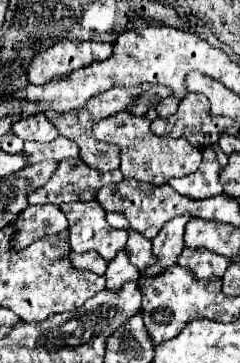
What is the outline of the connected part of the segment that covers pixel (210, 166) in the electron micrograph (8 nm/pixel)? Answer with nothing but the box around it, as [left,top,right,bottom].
[169,146,223,199]

